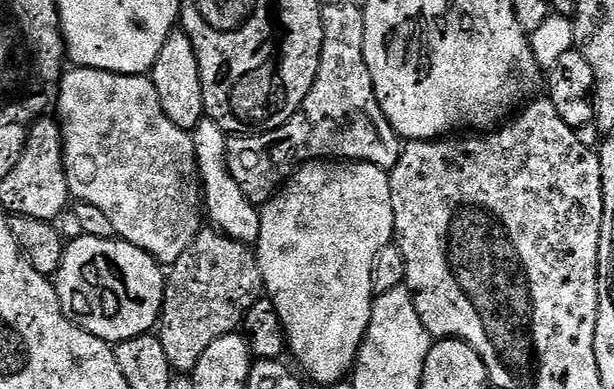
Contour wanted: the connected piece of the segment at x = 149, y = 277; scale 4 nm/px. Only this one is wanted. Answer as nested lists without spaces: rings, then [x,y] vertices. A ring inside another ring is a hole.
[[[81,235],[69,240],[64,247],[62,263],[54,274],[60,310],[78,327],[109,343],[134,339],[143,333],[152,333],[157,328],[160,310],[164,304],[165,280],[165,270],[156,258],[134,247],[129,241],[119,240],[115,236]]]

